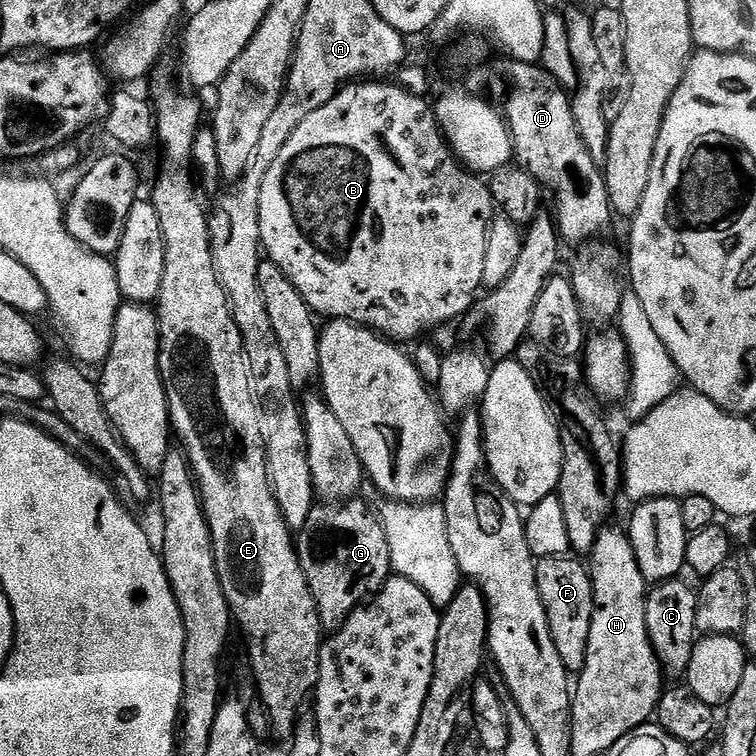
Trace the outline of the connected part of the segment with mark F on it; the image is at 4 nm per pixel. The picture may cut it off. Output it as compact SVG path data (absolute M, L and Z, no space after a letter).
M555 556L537 563L538 594L542 594L542 606L546 606L546 618L550 622L550 634L558 646L558 654L569 670L583 668L590 642L592 621L592 577L589 569L568 556Z

